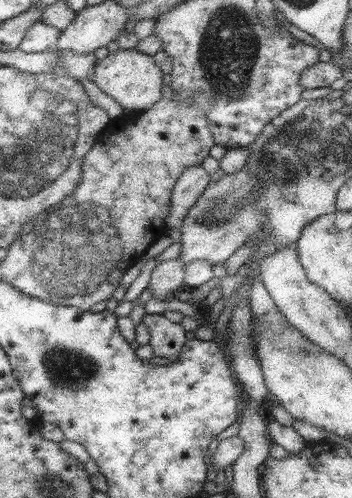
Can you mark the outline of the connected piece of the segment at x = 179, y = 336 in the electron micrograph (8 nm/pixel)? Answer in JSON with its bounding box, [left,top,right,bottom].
[143,314,186,362]

